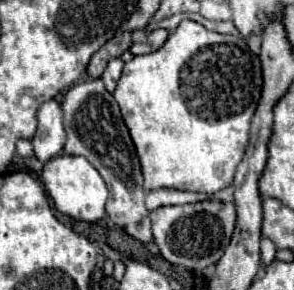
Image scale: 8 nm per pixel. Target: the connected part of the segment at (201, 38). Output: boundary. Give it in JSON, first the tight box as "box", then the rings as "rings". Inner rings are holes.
{"box":[114,20,262,194],"rings":[[[182,20],[180,26],[174,32],[170,32],[170,36],[164,42],[164,46],[158,48],[156,52],[136,56],[132,62],[126,62],[124,64],[124,70],[122,70],[122,78],[118,80],[118,86],[116,86],[116,92],[114,92],[114,100],[118,102],[118,106],[122,110],[122,118],[124,118],[126,126],[130,130],[130,136],[134,140],[136,154],[140,158],[142,172],[144,172],[144,190],[150,192],[150,190],[156,190],[156,188],[176,188],[176,190],[190,190],[190,192],[208,192],[208,194],[214,194],[214,192],[230,186],[232,180],[234,180],[236,166],[244,158],[244,150],[248,146],[250,120],[252,120],[254,110],[258,106],[260,90],[262,90],[260,60],[248,48],[246,40],[244,38],[238,38],[238,36],[232,36],[232,34],[218,34],[218,32],[206,30],[202,24],[192,22],[192,20]]]}

